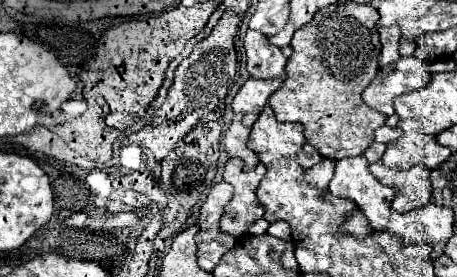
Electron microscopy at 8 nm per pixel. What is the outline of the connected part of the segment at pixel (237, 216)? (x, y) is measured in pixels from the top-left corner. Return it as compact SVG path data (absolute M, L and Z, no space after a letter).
M230 158L224 166L224 180L234 186L234 196L220 218L220 230L230 236L242 236L248 226L264 216L264 206L256 198L256 188L264 176L264 164L254 170L242 170L240 158Z

